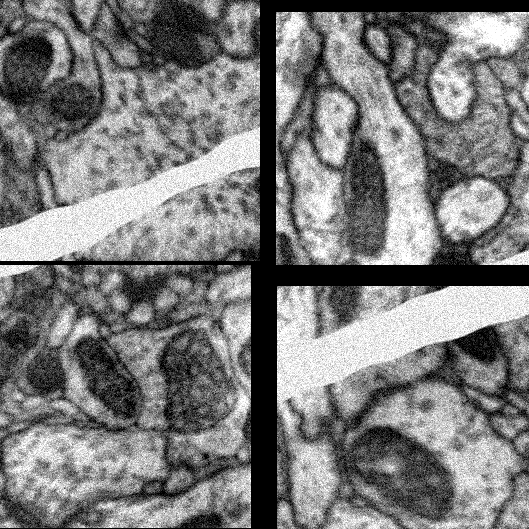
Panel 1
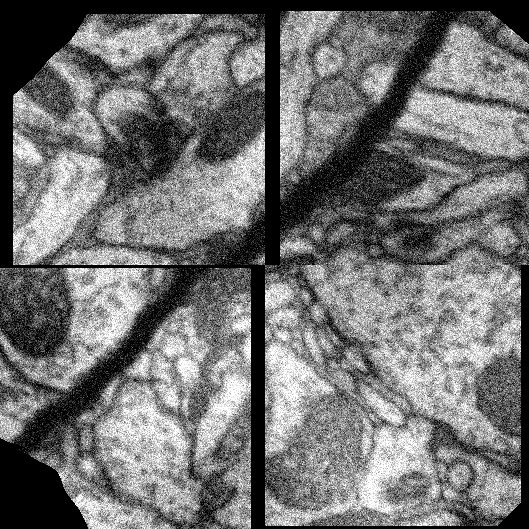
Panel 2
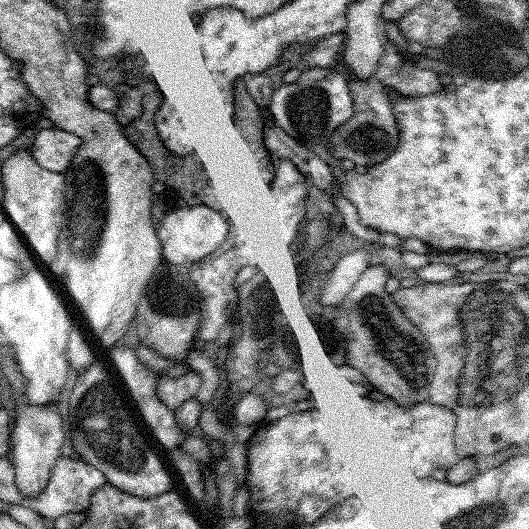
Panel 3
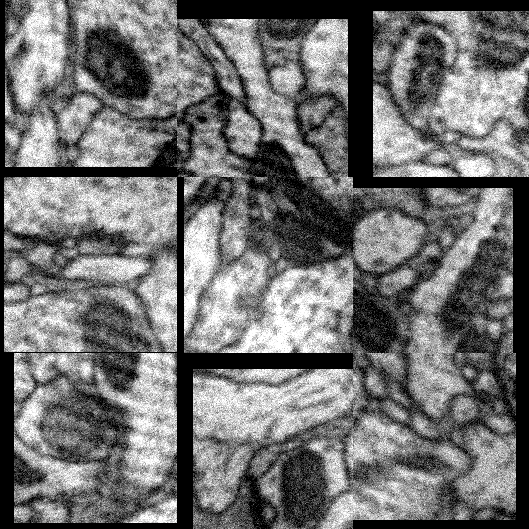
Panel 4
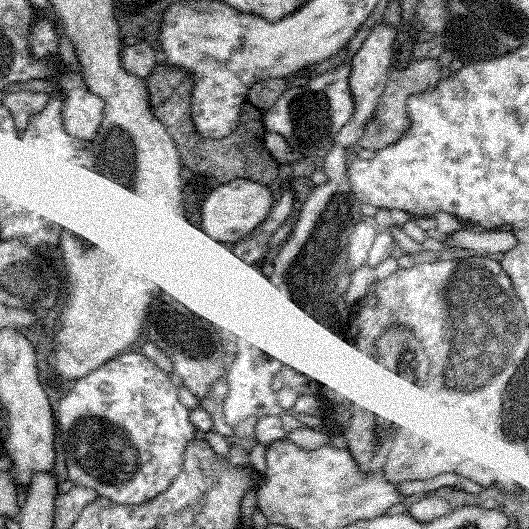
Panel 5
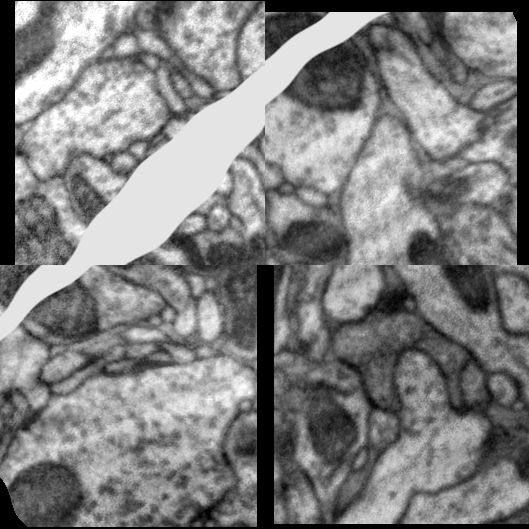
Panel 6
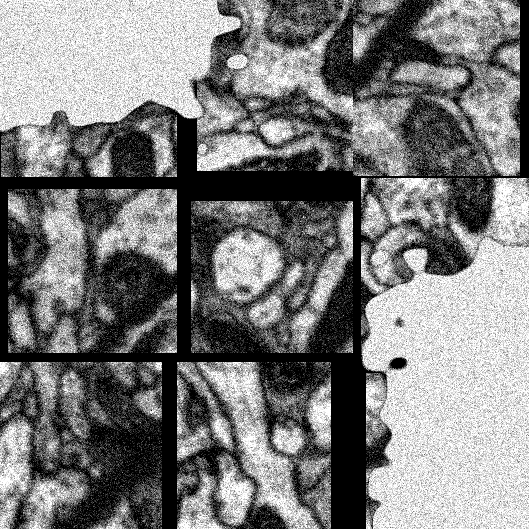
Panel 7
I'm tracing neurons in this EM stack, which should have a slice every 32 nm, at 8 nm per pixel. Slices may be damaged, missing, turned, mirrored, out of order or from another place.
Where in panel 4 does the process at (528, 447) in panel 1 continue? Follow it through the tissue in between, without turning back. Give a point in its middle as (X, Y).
(376, 385)

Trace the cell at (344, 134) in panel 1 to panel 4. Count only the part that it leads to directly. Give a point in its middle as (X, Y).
(243, 134)

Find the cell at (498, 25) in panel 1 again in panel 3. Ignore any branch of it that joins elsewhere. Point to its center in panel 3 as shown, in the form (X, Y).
(225, 45)

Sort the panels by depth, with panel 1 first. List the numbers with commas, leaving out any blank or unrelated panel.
1, 3, 6, 2, 5, 7, 4

